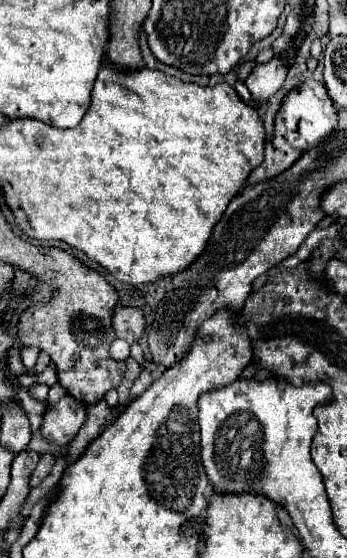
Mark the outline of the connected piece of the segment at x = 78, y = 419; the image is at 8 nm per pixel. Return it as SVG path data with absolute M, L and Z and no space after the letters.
M65 395L59 403L47 407L43 415L41 435L49 443L65 447L81 429L85 419L87 419L85 405L79 405L79 401L75 401L71 395Z

